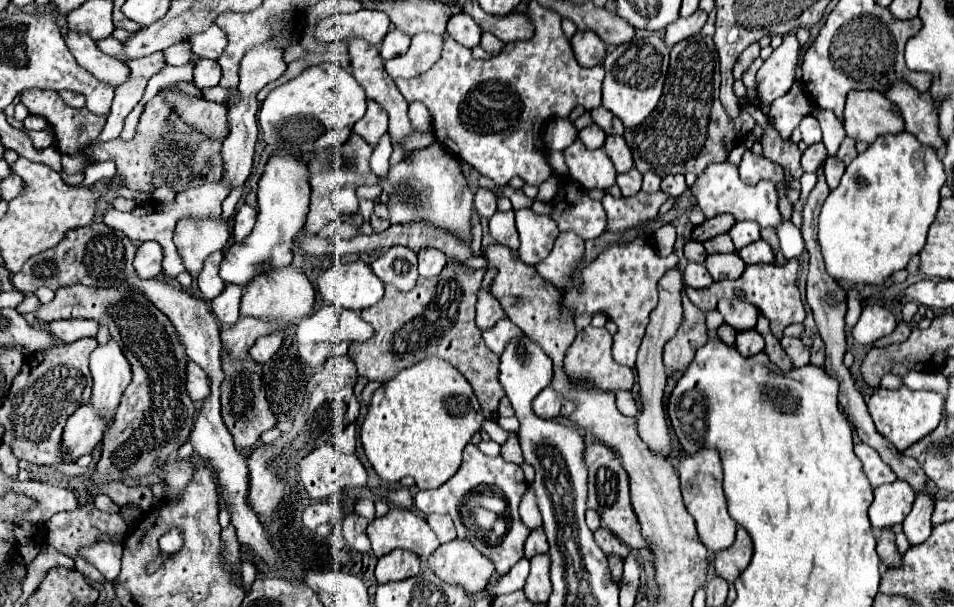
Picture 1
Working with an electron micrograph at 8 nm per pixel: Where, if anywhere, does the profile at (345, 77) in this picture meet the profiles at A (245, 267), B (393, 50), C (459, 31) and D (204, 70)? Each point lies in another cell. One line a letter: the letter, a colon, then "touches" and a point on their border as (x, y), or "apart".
A: touches (286, 153)
B: apart
C: apart
D: apart

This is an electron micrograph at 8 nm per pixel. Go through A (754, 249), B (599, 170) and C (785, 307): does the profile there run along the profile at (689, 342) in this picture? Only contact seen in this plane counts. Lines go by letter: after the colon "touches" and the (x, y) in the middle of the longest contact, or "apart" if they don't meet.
A: apart
B: apart
C: touches (691, 301)

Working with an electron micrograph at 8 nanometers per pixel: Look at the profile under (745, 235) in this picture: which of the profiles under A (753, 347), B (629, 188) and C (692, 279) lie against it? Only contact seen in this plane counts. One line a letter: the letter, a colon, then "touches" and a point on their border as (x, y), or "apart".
A: apart
B: apart
C: apart

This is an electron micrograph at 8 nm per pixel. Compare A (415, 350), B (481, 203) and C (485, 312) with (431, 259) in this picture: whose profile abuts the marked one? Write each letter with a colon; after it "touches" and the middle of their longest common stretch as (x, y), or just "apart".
A: touches (434, 275)
B: apart
C: apart

